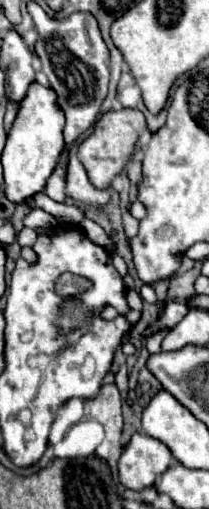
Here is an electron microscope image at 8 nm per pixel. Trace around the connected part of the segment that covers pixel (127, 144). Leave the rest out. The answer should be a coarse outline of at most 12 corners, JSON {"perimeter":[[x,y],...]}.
{"perimeter":[[141,110],[101,114],[79,144],[93,186],[127,166],[145,128]]}

